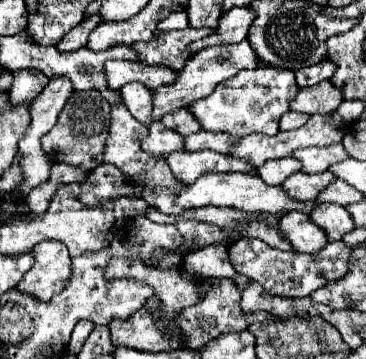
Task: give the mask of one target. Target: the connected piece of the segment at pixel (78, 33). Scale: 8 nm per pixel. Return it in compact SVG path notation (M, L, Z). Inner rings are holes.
M85 17L75 29L71 29L63 39L61 43L57 45L59 51L77 51L81 47L87 45L87 37L89 33L101 23L101 17Z

